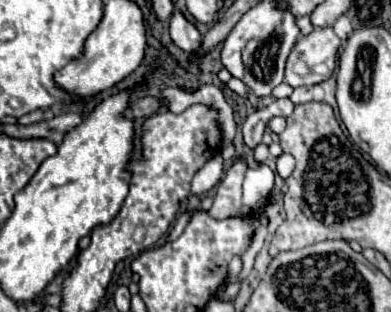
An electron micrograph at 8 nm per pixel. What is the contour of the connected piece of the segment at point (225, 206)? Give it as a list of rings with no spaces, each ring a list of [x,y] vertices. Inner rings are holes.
[[[244,155],[236,157],[232,167],[226,169],[226,173],[222,175],[222,179],[216,187],[214,205],[210,209],[212,217],[222,219],[222,217],[238,215],[238,211],[242,207],[242,181],[244,181],[246,171],[248,171],[248,163],[246,163]]]

